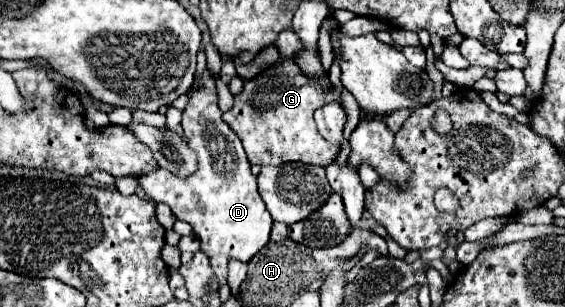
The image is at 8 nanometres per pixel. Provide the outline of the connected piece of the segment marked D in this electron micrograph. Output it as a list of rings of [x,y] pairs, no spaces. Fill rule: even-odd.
[[[207,70],[203,72],[201,88],[191,90],[189,96],[191,102],[183,110],[181,126],[189,148],[197,154],[199,168],[187,178],[179,178],[169,170],[159,168],[141,176],[139,184],[153,202],[167,204],[179,220],[193,226],[193,234],[201,240],[201,252],[207,254],[219,284],[225,284],[227,262],[231,258],[249,262],[269,242],[273,218],[257,194],[257,178],[251,174],[241,140],[225,122],[221,122],[215,82]]]

